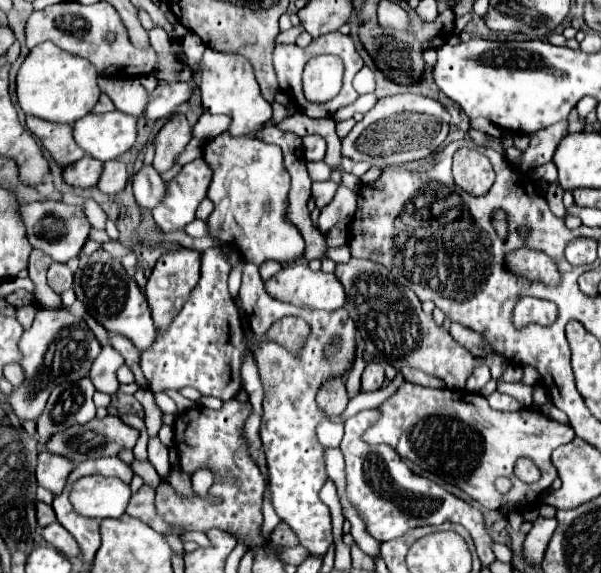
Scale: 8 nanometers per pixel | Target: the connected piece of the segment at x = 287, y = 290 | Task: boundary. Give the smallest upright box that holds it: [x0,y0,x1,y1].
[265,265,345,311]

